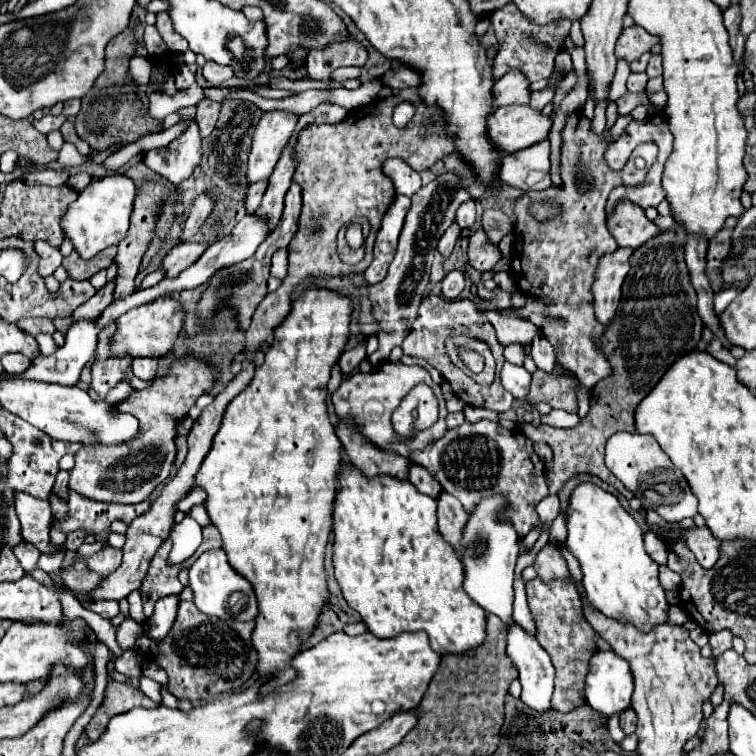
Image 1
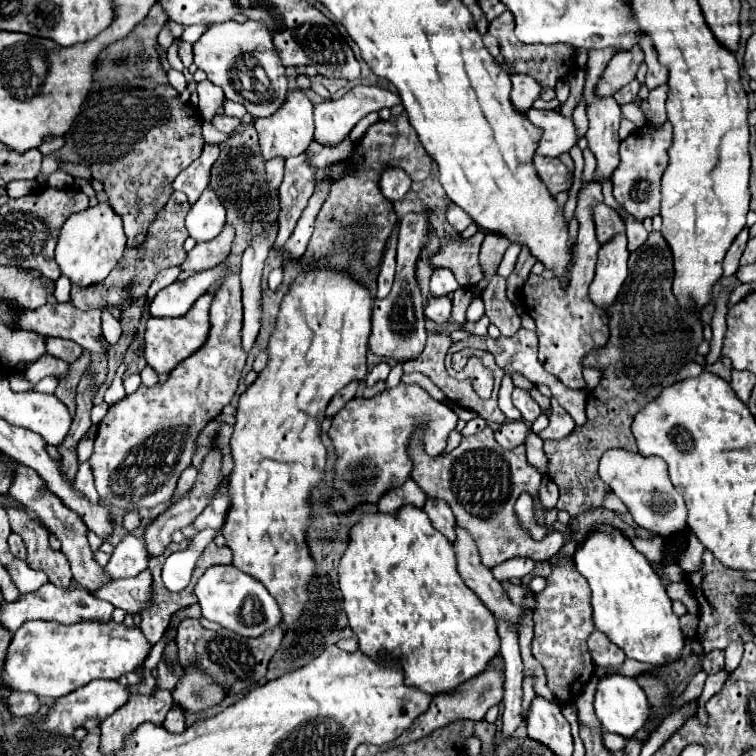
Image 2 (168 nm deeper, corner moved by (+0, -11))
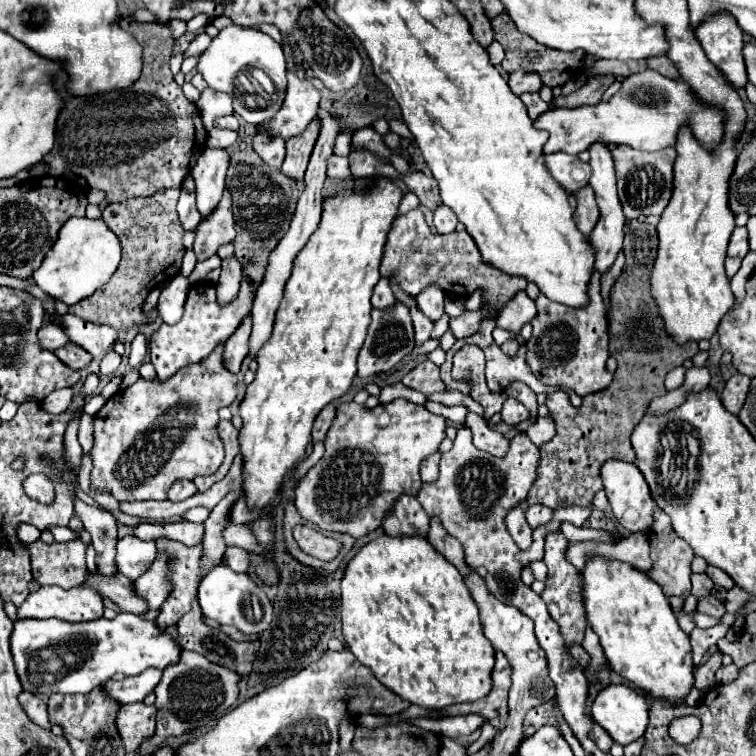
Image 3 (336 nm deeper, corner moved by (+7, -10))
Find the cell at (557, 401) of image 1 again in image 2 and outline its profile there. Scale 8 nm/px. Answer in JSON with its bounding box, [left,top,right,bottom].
[539,408,575,440]

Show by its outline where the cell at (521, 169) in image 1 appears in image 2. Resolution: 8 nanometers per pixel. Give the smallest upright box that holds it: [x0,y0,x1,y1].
[533,156,571,196]

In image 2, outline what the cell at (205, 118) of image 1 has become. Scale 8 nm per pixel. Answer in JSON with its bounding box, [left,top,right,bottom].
[211,114,241,134]

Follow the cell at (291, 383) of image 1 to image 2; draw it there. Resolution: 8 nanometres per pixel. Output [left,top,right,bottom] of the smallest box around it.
[223,270,371,626]

